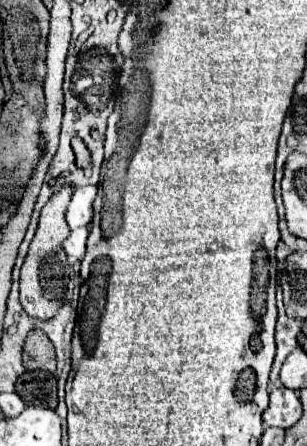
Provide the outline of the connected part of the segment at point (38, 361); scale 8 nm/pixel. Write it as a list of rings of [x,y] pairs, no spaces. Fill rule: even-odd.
[[[31,331],[25,347],[23,347],[23,365],[25,369],[33,371],[33,369],[41,369],[41,371],[55,371],[55,347],[53,343],[47,339],[47,335],[43,331]]]

